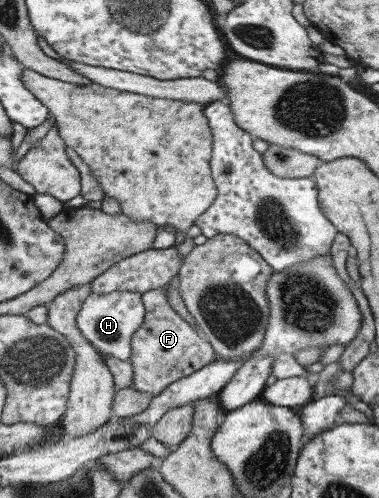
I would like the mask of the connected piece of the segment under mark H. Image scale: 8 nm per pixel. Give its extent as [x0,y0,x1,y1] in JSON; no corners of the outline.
[75,290,145,361]

